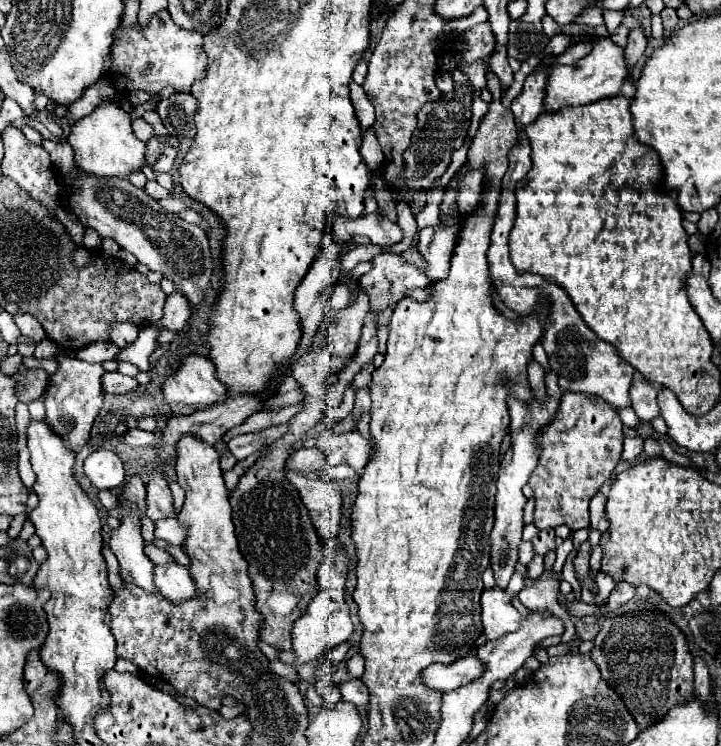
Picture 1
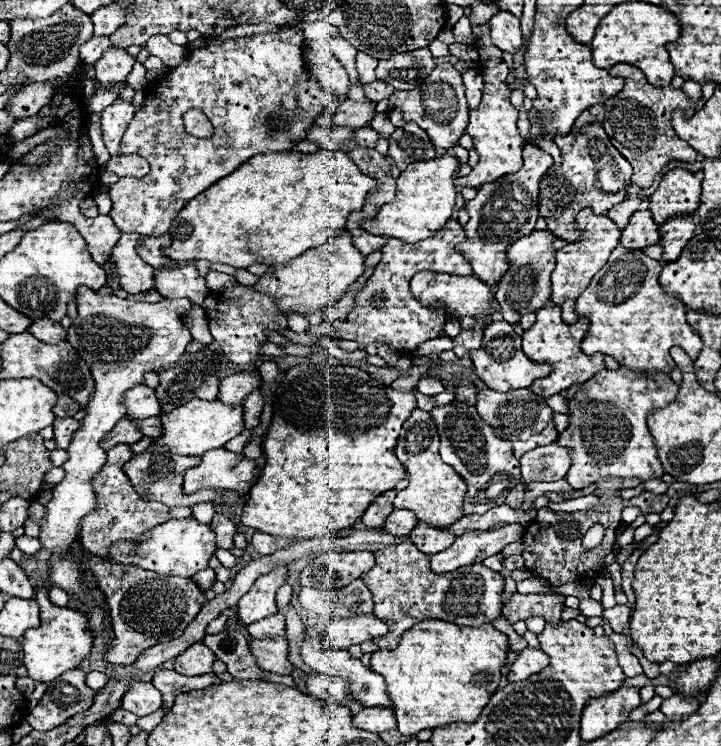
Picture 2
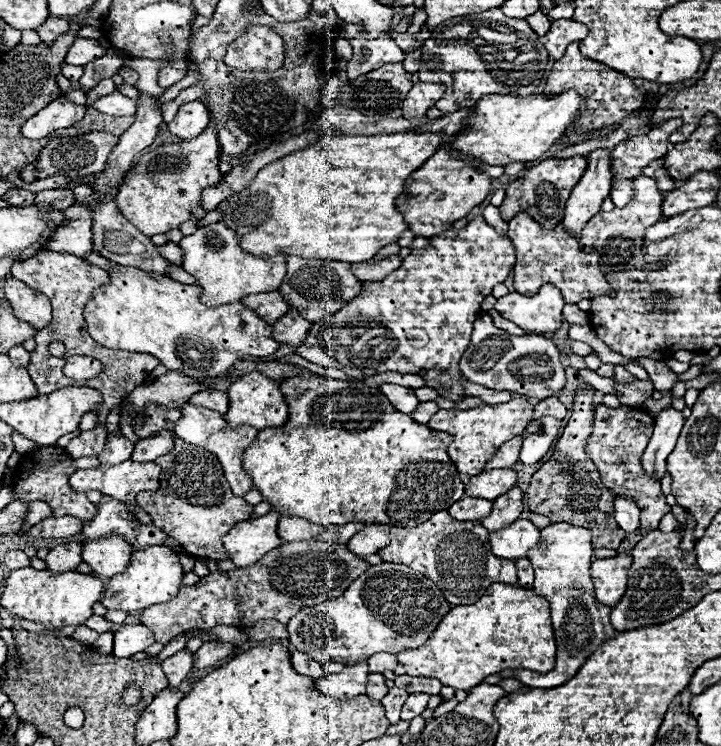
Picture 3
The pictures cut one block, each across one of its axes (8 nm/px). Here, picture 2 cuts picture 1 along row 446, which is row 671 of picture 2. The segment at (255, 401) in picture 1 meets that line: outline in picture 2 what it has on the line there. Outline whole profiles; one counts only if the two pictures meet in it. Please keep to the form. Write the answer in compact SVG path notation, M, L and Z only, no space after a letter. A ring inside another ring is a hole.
M160 670L152 676L152 684L162 692L164 702L168 706L174 704L174 698L178 694L184 694L188 690L196 690L196 688L208 688L216 682L216 674L204 674L204 676L196 676L196 678L186 678L174 670Z

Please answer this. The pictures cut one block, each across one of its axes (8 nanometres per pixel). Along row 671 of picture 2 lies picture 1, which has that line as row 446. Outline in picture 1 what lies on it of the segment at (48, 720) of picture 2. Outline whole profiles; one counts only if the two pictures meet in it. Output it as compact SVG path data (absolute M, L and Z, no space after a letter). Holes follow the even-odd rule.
M58 356L58 372L52 376L50 386L46 388L46 422L66 438L68 446L78 452L84 442L90 440L92 422L98 416L102 402L104 402L104 390L102 390L102 374L106 372L102 364L84 362L76 356Z

